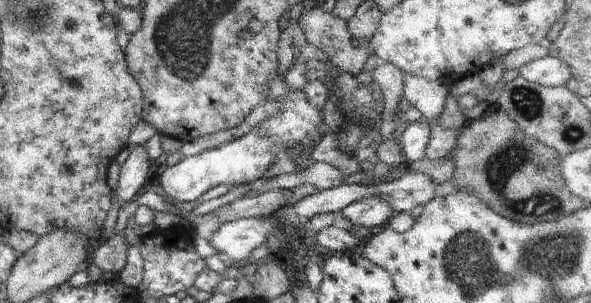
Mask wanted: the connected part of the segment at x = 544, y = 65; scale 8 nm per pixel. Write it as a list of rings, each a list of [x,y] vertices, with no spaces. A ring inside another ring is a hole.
[[[548,55],[522,66],[519,76],[544,87],[565,87],[571,75],[570,68],[562,60]]]

